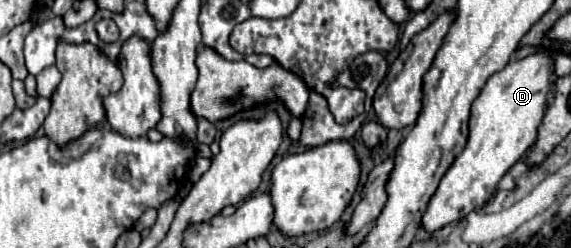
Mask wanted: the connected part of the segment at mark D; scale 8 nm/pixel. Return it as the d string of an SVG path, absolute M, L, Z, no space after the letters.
M535 53L523 61L511 61L487 81L471 107L467 145L441 177L437 191L429 199L421 217L423 231L443 229L445 225L461 221L471 211L479 211L489 203L489 199L497 193L503 175L537 139L537 129L543 121L547 97L555 79L553 59L547 53Z

